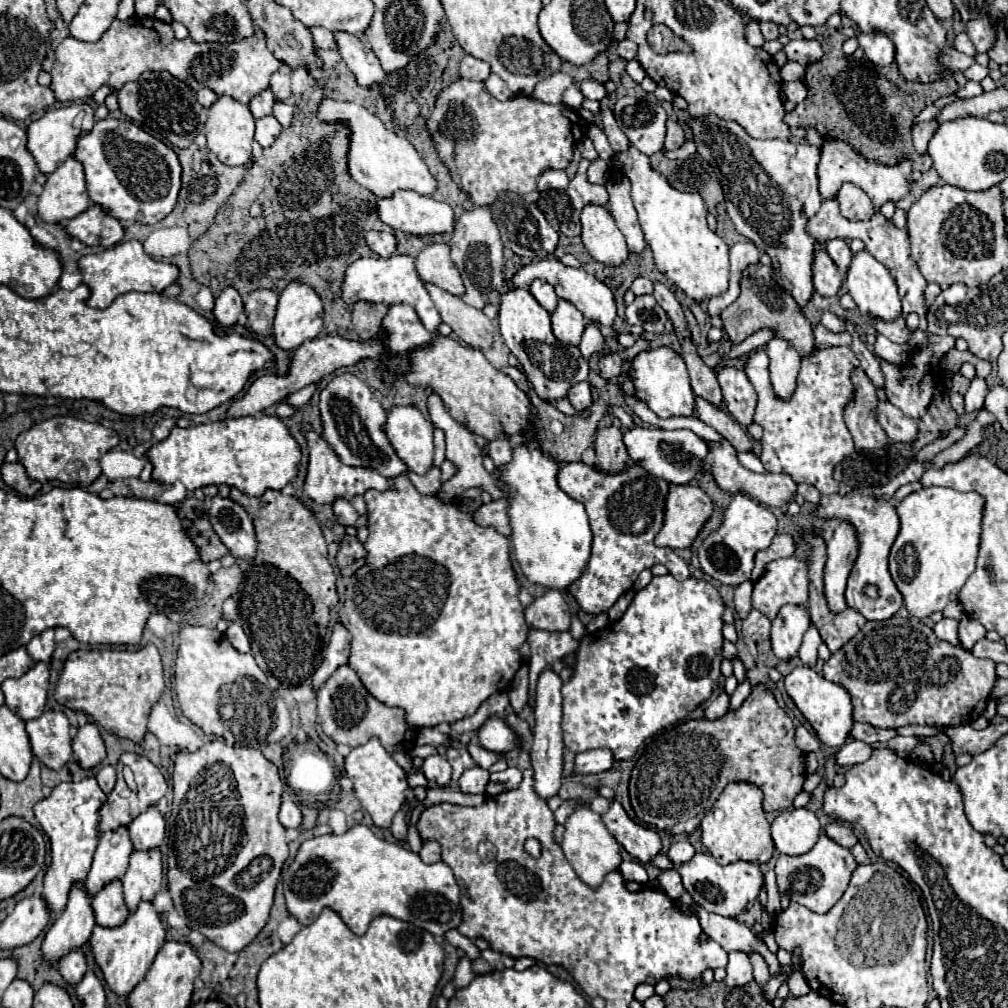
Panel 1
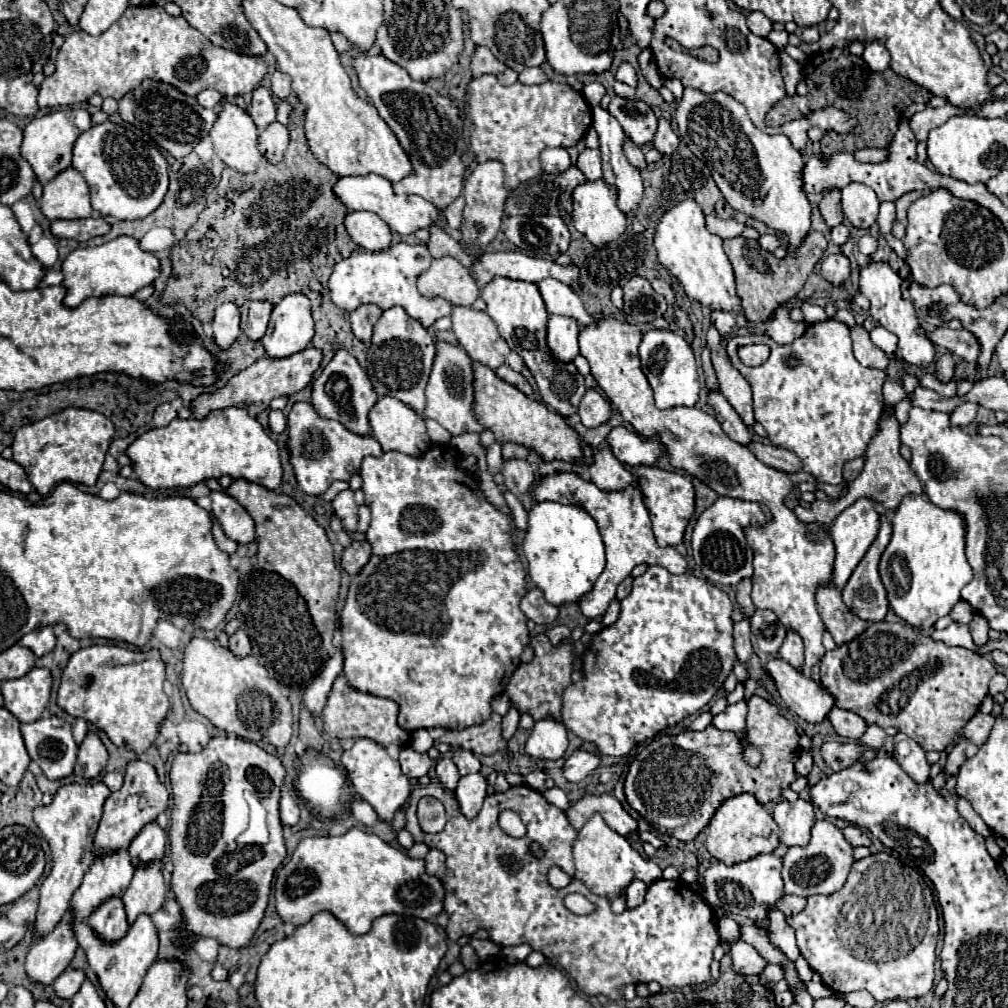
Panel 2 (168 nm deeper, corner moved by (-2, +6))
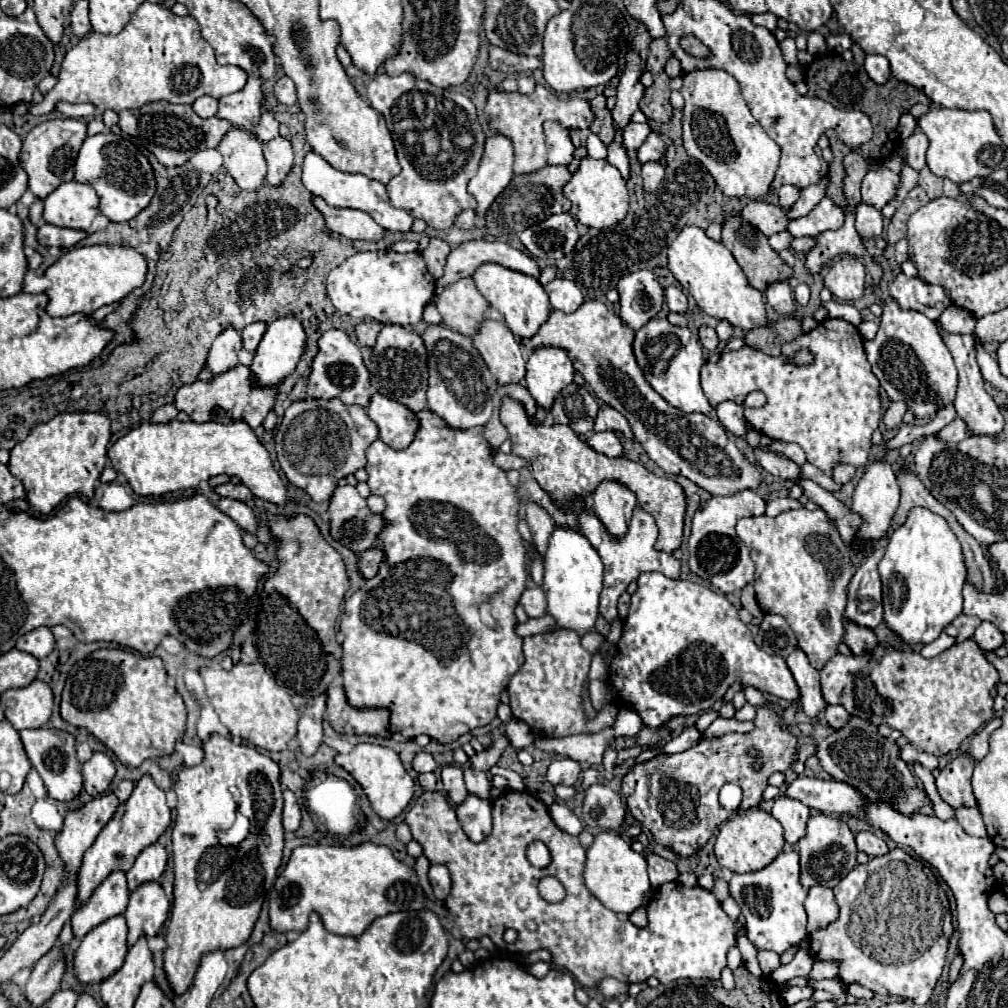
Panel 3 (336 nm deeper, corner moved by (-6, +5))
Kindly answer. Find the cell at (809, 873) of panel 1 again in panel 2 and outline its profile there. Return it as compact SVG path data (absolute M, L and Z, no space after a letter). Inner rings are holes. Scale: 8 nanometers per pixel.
M815 821L811 829L811 841L805 847L789 847L787 855L783 857L783 881L785 893L809 897L809 895L829 895L839 891L845 885L847 873L853 859L853 847L845 841L841 829L837 829L829 821Z

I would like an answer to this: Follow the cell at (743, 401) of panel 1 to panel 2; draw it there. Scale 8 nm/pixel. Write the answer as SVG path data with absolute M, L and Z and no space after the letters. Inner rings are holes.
M715 327L707 331L707 349L711 351L711 361L717 371L717 379L721 385L721 393L727 397L731 407L737 411L737 415L743 419L747 427L753 427L753 401L751 401L751 387L743 379L743 375L731 365L725 349L721 347L721 335Z

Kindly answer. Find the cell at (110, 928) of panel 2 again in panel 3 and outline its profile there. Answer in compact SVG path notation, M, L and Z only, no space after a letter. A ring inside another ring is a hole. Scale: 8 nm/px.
M117 914L85 934L75 952L75 974L85 984L97 984L109 978L127 954L127 922Z

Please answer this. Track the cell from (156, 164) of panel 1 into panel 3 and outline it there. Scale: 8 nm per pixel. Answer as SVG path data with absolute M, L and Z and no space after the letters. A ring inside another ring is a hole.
M103 132L85 138L77 162L75 180L91 184L99 196L99 210L113 222L127 222L149 206L157 192L157 180L147 156L127 138Z

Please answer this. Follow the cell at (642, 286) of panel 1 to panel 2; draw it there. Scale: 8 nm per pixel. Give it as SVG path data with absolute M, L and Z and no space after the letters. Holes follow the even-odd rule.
M655 279L655 281L653 281L653 289L655 289L657 293L661 293L661 295L667 299L669 305L675 303L675 293L673 293L671 285L669 285L665 279Z

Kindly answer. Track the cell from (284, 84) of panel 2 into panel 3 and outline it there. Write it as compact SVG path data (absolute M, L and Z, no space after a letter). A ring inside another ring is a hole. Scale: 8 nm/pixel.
M281 76L281 78L275 82L273 92L275 92L277 100L279 100L281 104L285 104L285 106L295 104L295 100L297 100L295 84L293 84L293 80L291 80L291 78L287 78L287 76Z

